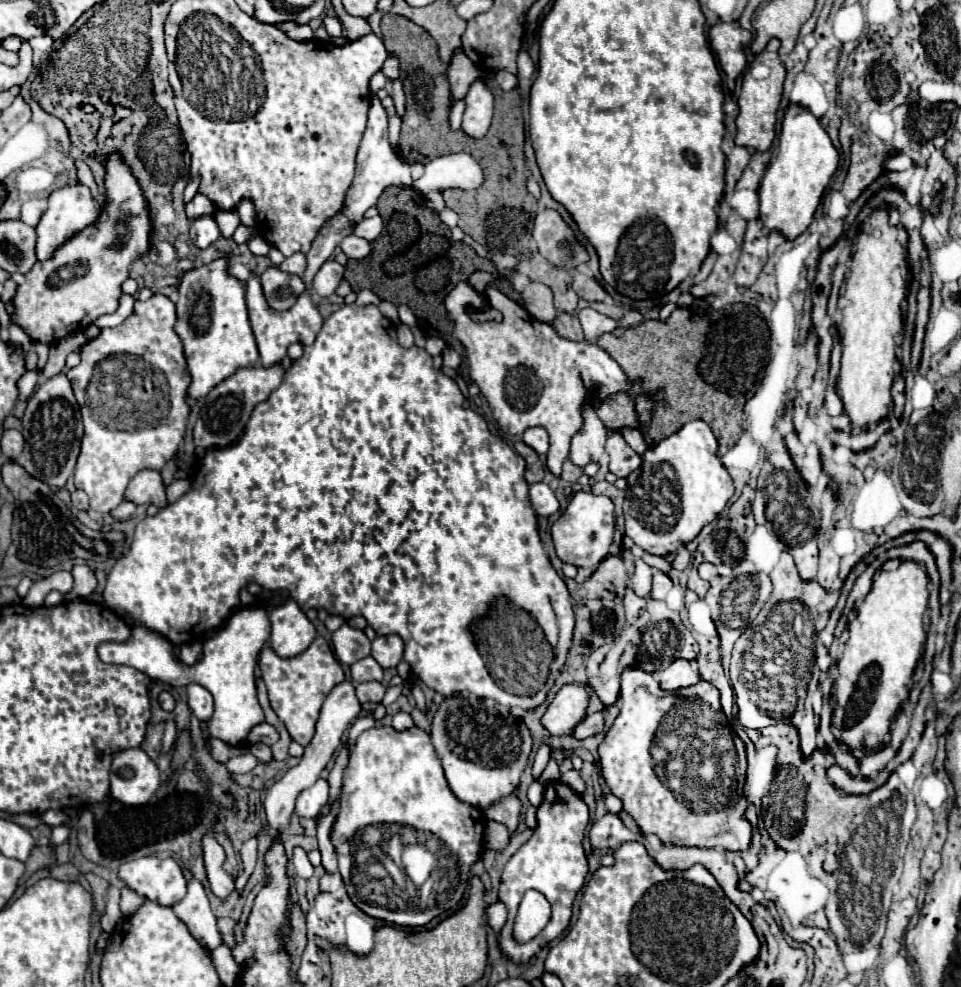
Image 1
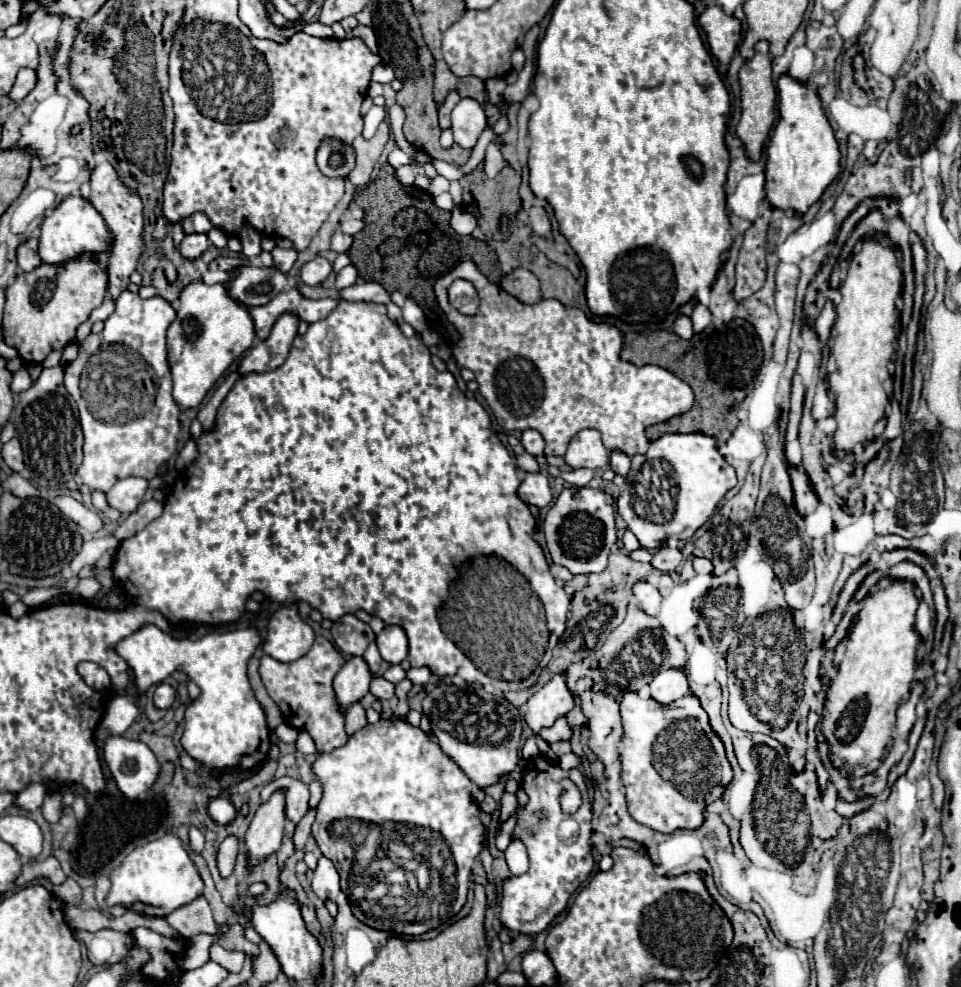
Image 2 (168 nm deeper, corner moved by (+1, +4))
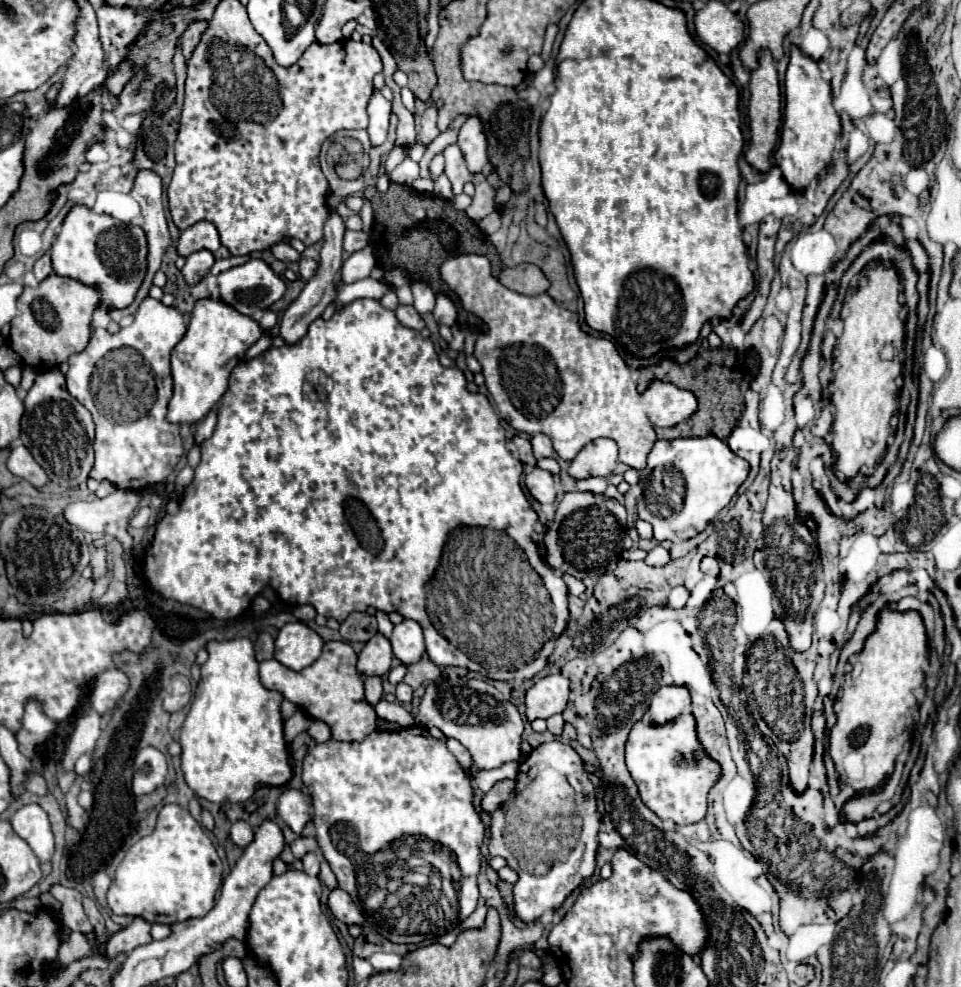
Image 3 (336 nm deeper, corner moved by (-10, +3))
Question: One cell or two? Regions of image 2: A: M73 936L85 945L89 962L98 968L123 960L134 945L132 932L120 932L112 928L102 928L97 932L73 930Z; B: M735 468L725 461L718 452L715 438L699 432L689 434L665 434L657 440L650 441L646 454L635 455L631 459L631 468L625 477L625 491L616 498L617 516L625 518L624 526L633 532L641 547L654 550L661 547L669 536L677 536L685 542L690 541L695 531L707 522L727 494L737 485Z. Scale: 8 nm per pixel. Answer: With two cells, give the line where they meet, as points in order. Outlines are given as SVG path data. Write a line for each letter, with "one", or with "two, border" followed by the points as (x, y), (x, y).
A: one
B: one

